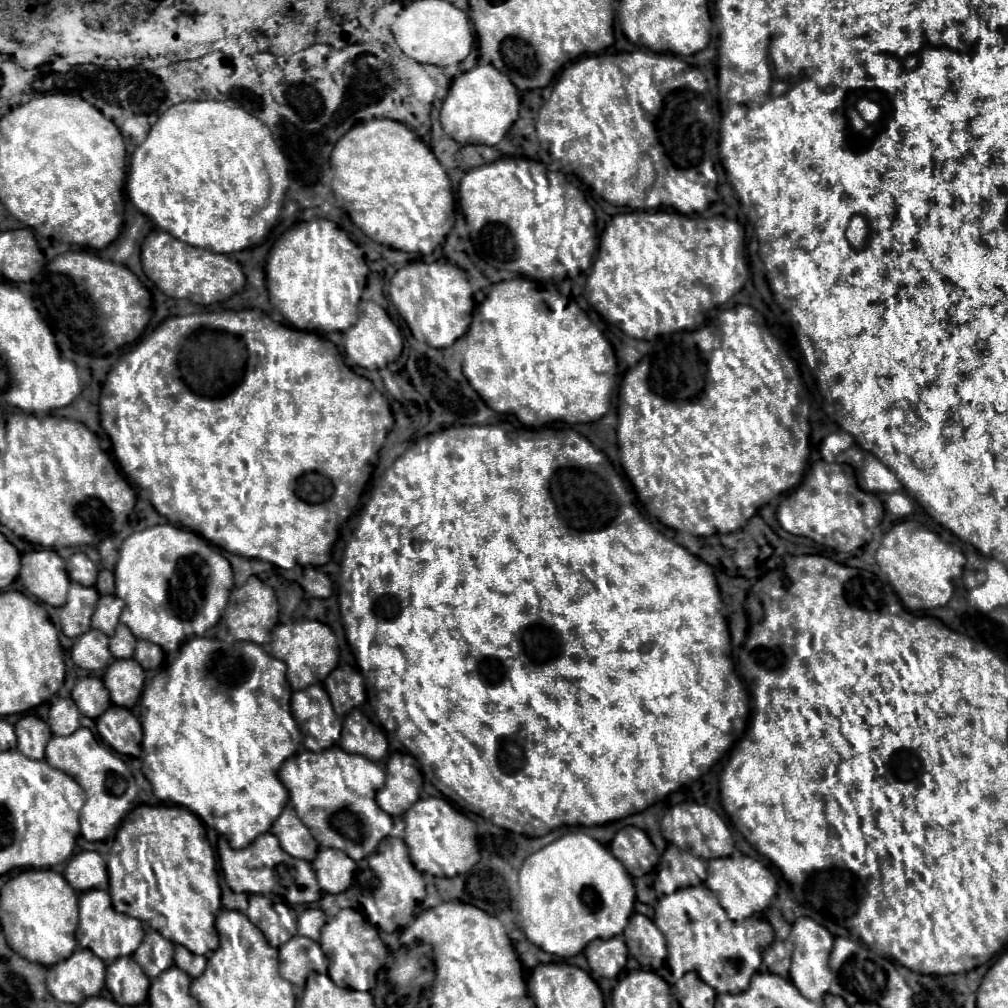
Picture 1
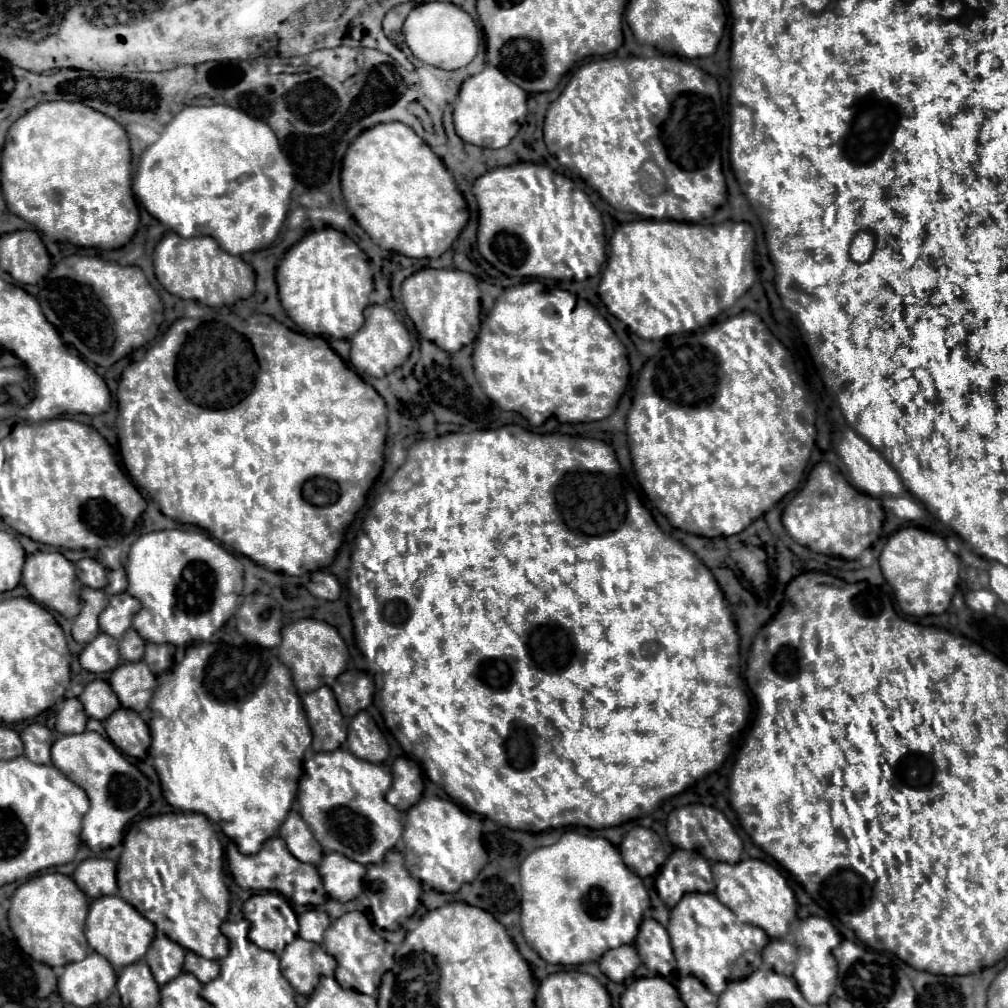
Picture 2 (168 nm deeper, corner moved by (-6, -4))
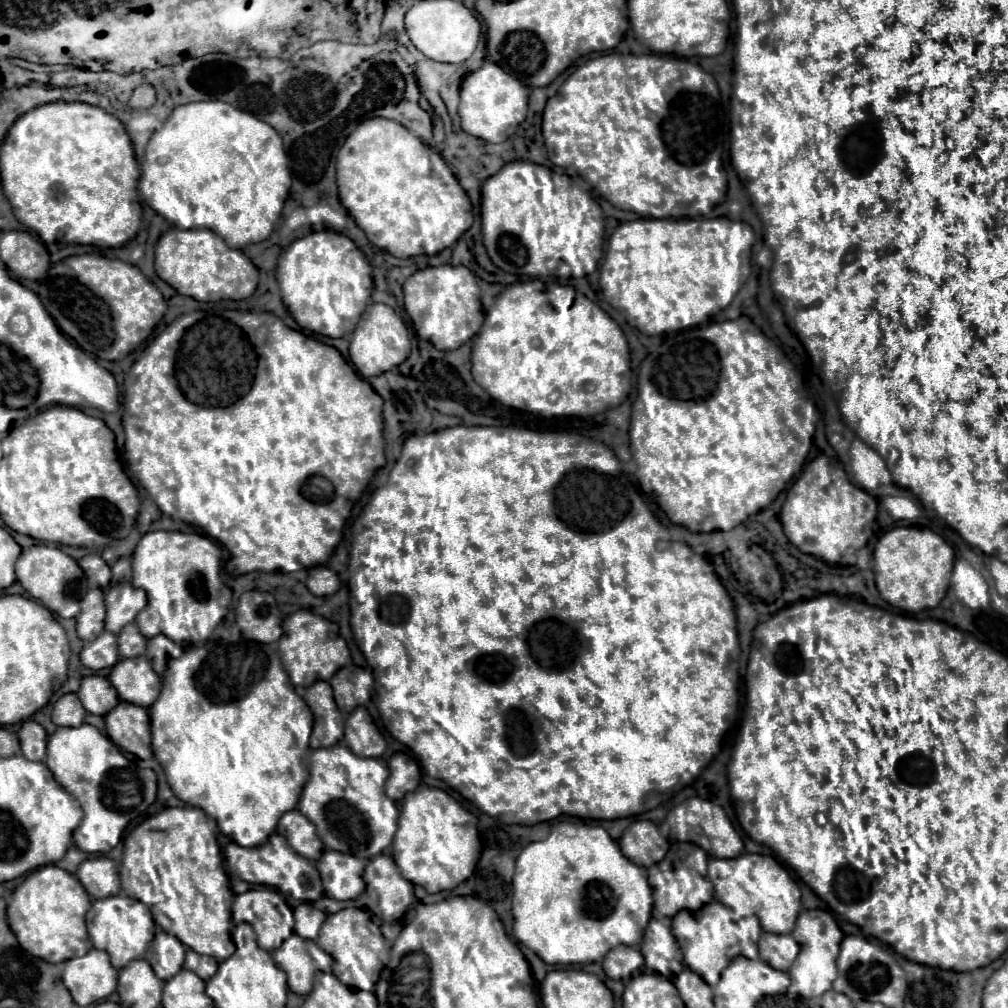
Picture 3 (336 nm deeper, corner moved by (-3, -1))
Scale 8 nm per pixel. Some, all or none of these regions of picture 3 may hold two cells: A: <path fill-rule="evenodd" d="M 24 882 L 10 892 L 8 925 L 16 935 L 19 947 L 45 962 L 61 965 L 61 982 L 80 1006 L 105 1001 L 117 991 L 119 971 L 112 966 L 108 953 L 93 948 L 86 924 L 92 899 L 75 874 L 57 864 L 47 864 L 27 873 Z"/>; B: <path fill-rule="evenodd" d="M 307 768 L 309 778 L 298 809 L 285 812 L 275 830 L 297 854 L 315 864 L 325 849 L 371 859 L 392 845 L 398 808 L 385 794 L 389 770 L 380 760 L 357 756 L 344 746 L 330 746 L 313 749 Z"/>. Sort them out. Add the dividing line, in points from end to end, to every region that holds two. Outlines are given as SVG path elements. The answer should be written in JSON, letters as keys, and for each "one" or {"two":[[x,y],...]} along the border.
{"A":{"two":[[92,946],[82,955],[66,959],[61,965]]},"B":{"two":[[299,809],[315,826],[316,835],[325,848]]}}

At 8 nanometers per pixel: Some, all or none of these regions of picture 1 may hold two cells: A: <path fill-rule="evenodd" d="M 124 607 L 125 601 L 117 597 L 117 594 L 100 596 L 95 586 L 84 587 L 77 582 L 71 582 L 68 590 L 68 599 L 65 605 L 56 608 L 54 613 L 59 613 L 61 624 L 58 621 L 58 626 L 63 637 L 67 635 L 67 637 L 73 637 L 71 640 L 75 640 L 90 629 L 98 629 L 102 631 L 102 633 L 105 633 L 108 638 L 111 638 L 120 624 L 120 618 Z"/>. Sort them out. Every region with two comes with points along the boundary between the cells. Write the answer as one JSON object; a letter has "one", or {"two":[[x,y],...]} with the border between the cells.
{"A":{"two":[[100,596],[90,617],[90,626],[92,628]]}}

